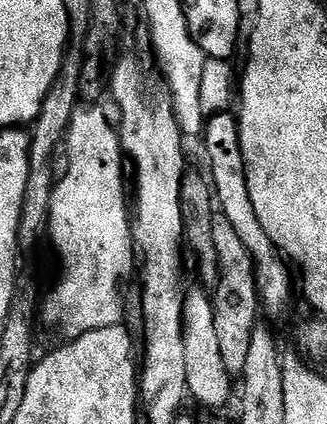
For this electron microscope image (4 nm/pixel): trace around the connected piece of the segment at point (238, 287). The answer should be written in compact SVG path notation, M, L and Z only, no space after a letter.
M217 214L214 221L214 246L218 249L218 265L220 279L216 282L212 295L214 309L214 325L218 329L218 346L222 348L222 361L226 361L226 369L233 377L243 376L246 369L246 357L250 354L250 341L254 337L254 329L258 325L256 318L261 318L260 294L256 291L256 274L254 261L242 245L242 237L226 221L226 217Z

